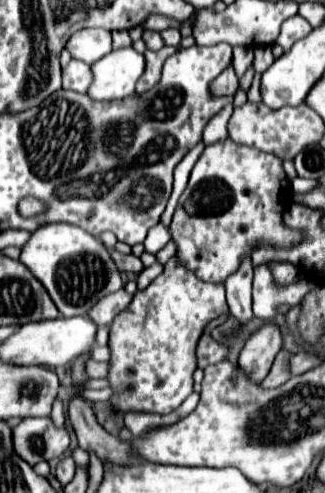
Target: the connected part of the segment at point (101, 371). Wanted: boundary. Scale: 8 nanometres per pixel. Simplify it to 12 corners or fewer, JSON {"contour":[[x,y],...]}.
{"contour":[[89,359],[85,373],[89,379],[107,375],[107,363]]}

